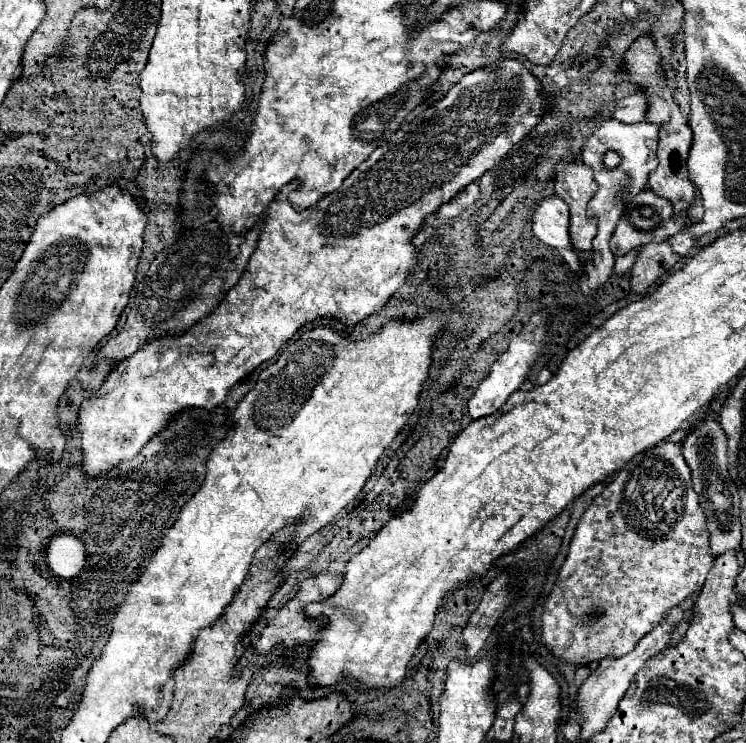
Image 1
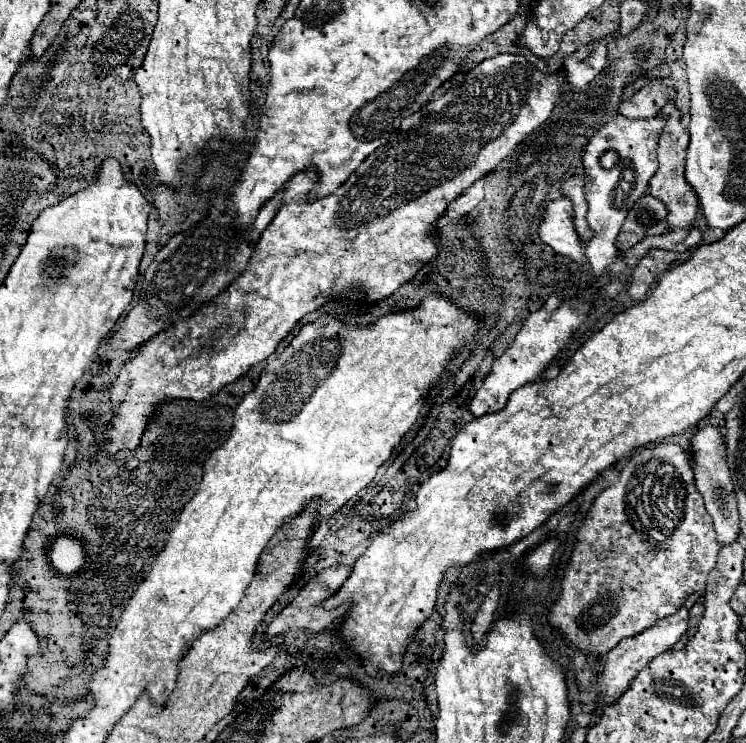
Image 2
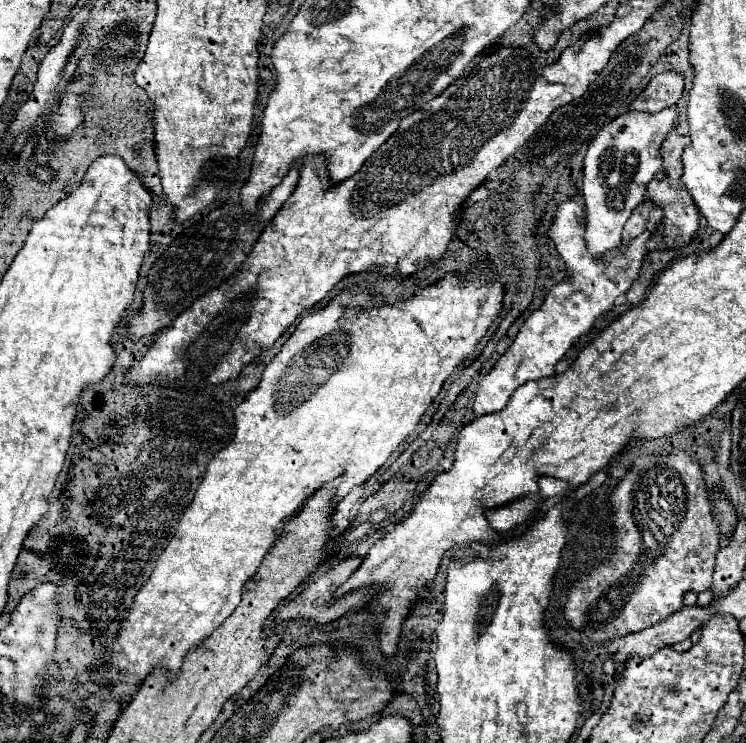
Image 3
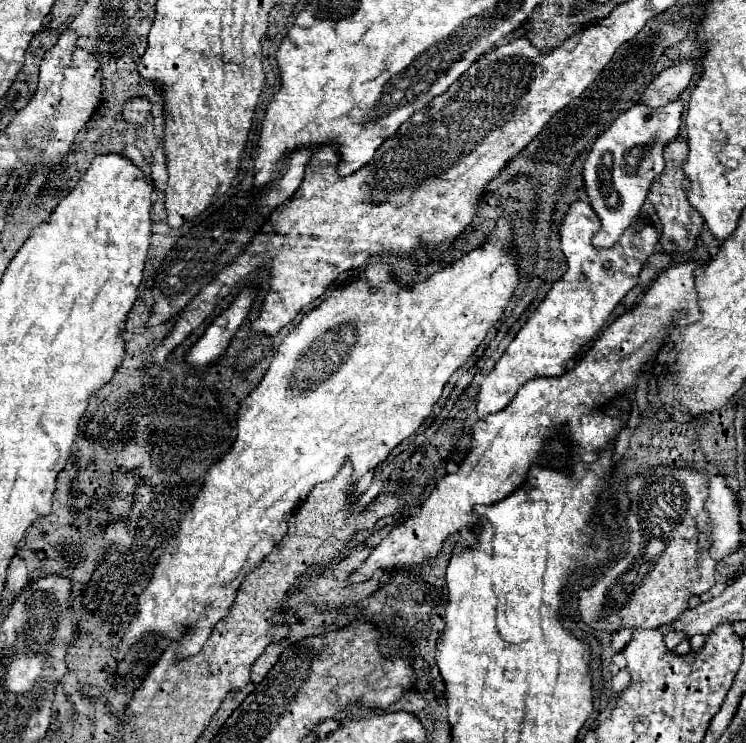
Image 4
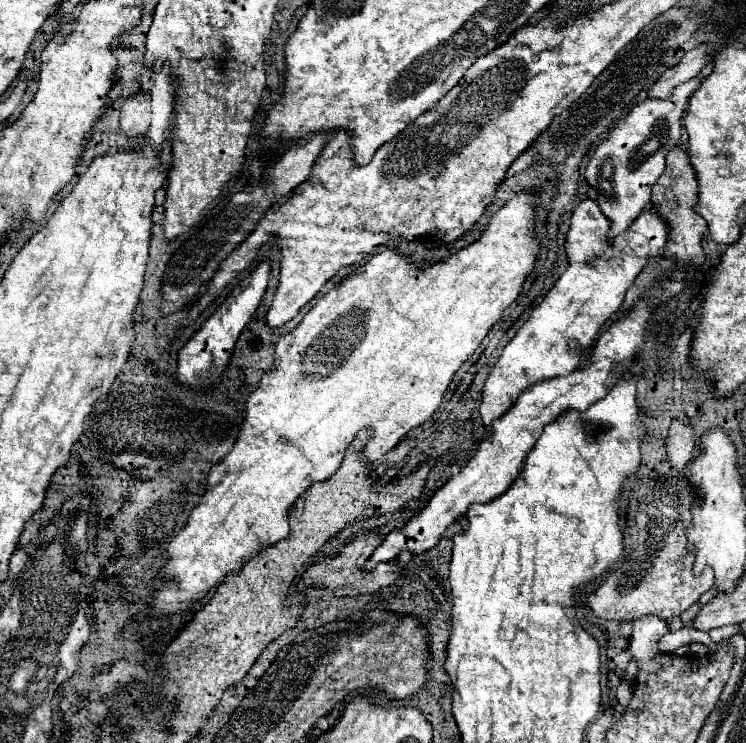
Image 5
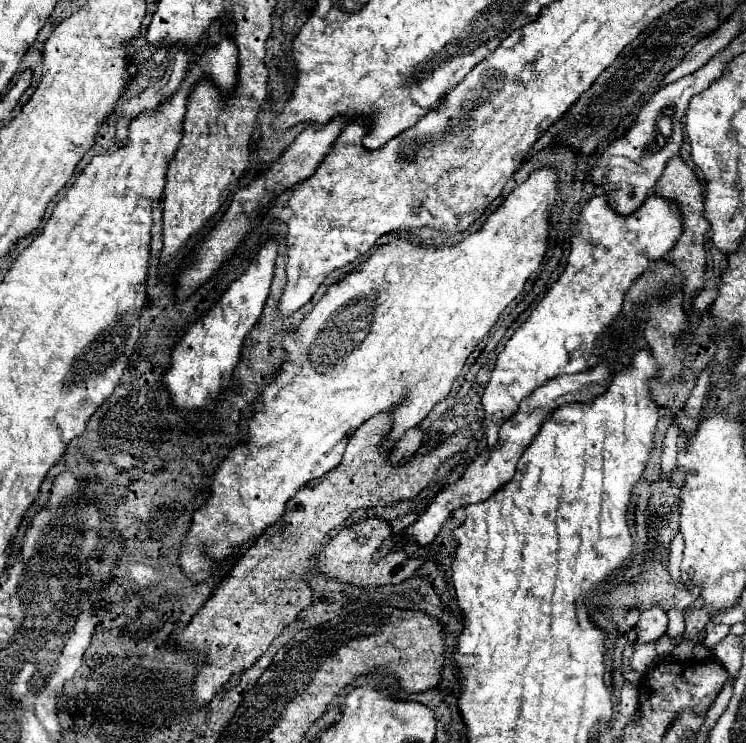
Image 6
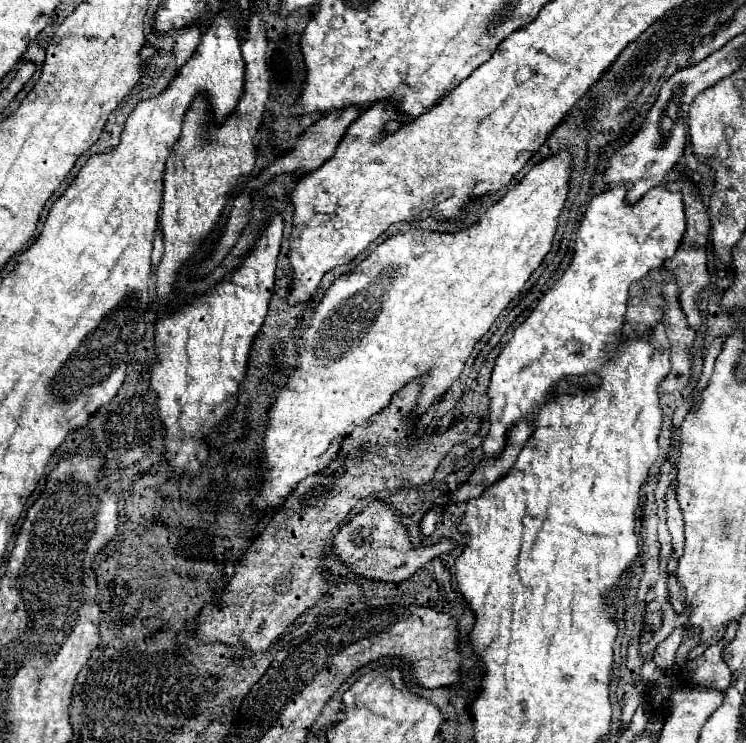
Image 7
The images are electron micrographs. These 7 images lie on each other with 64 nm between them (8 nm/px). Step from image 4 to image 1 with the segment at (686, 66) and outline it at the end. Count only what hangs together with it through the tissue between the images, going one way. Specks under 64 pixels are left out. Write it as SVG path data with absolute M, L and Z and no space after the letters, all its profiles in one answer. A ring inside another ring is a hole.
M642 90L634 92L628 98L622 98L614 110L614 118L626 124L646 120L646 114L648 114L648 94L644 94Z

